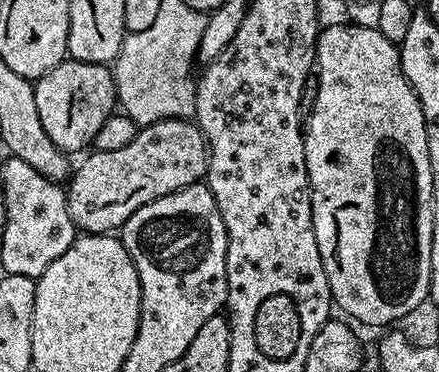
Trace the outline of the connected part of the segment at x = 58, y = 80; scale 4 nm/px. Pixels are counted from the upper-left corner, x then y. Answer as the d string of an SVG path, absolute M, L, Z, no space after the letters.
M69 59L36 80L33 88L39 121L43 121L47 137L51 137L59 150L66 153L84 152L84 147L88 148L99 129L103 129L103 121L110 119L119 107L113 72L103 63Z

